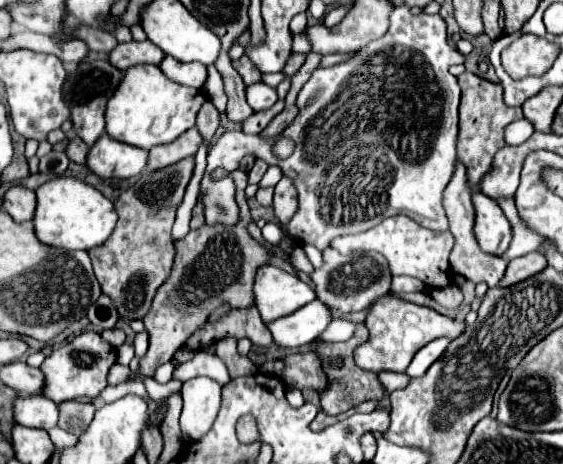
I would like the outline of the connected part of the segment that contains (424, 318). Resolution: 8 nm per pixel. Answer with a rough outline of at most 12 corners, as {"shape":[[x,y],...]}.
{"shape":[[392,295],[366,317],[354,351],[366,371],[406,371],[428,341],[464,321]]}

